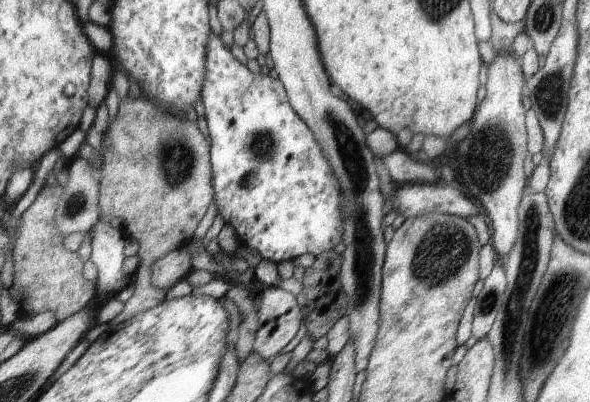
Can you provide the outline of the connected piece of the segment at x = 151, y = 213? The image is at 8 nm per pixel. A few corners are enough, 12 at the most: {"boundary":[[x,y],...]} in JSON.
{"boundary":[[121,100],[100,216],[140,248],[116,328],[168,298],[151,266],[213,200],[197,122]]}

